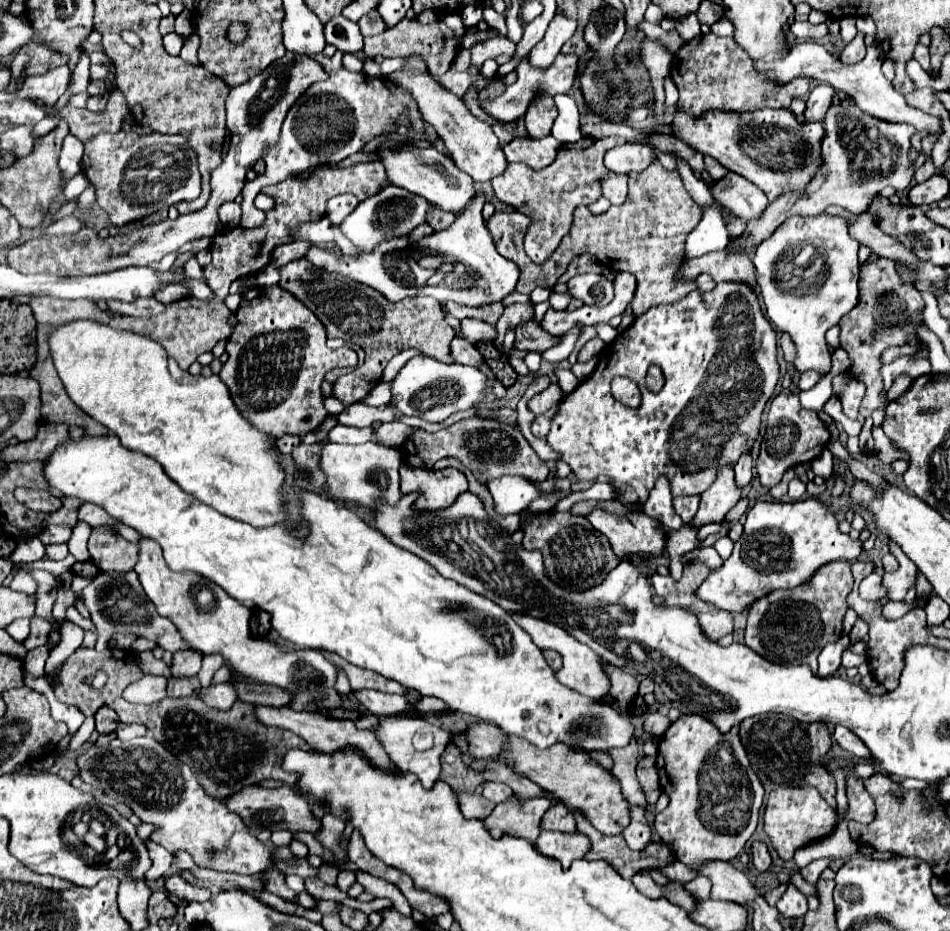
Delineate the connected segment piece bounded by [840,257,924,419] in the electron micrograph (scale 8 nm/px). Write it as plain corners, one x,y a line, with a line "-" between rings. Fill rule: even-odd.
874,257
860,273
860,303
842,317
840,321
840,345
850,357
850,373
866,383
866,397
860,405
860,415
866,419
874,411
882,411
888,405
888,399
882,395
884,383
880,375
880,353
892,345
906,345
906,333
916,335
914,325
922,319
924,301
914,285
906,285
898,279
894,271
894,261

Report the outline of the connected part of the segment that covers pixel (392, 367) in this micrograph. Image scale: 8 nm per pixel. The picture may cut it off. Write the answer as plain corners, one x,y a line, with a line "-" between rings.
408,349
408,351
402,351
394,356
384,369
384,377
382,377
382,381
392,381
401,367
406,364
406,361
412,359
412,357
418,355
418,353
420,353
418,349

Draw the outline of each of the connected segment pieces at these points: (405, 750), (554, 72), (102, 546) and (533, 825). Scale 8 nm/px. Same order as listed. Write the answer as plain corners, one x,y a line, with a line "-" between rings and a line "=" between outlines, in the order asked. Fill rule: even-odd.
382,717
380,719
380,727
376,731
380,743
384,745
386,753
390,755
390,761
400,767
402,771
410,771
414,775
418,775
418,779
422,781
422,785
426,789
430,789
434,785
434,781
438,781
440,777
440,755
444,751
444,747
450,741
450,733
428,723
426,719
412,719
412,717
-
430,733
432,735
432,747
428,749
418,749
414,745
414,737
=
558,55
554,65
550,69
534,69
532,65
528,65
526,57
520,59
518,67
516,67
516,73
518,73
518,81
514,85
510,85
506,89
506,93
502,97
496,97
496,99
486,99
486,101
480,101
482,109
496,117
496,119
502,119
502,121
512,121
512,119
518,119
526,113
526,109
530,107
530,103
538,97
538,95
558,95
558,93
568,93
576,81
576,75
578,75
578,57
562,57
=
108,525
92,529
88,551
98,571
130,571
138,561
138,547
128,543
=
512,797
510,801
498,803
492,815
484,819
484,825
494,837
498,833
510,833
532,843
540,835
540,821
550,805
552,801
546,801
546,797
534,801
518,801
518,797

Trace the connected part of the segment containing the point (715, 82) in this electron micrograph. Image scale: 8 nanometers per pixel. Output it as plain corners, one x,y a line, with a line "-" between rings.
714,33
700,35
688,43
674,55
672,59
672,81
680,91
678,107
686,109
692,115
702,115
712,109
720,111
758,111
764,107
780,109
790,107
792,99
808,97
810,79
796,77
784,85
772,85
762,81
756,65
730,41
730,37
716,37

